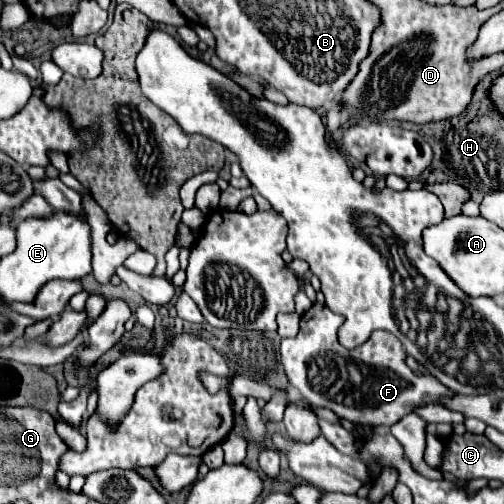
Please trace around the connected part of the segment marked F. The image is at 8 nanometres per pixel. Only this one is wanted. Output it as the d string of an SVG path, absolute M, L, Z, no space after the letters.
M315 303L307 313L303 313L297 337L283 339L280 343L281 361L289 383L311 405L327 407L357 425L371 423L391 427L417 407L437 405L441 399L455 395L431 373L413 373L405 363L403 345L395 335L375 331L363 345L349 351L339 345L339 325L339 313L333 313L323 303Z

